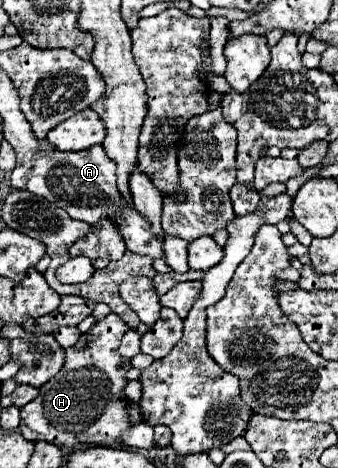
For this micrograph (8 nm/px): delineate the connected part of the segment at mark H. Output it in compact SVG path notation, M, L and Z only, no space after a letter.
M111 313L109 317L99 321L89 333L81 335L77 345L73 345L73 349L65 351L65 365L57 373L57 377L47 381L39 389L37 399L21 409L19 431L27 441L33 441L33 443L47 441L47 443L69 447L69 449L75 445L113 445L119 441L121 433L131 427L127 417L127 397L123 393L123 387L127 383L125 373L131 369L131 363L129 359L121 357L117 351L121 337L125 335L127 329L129 327L115 313Z

